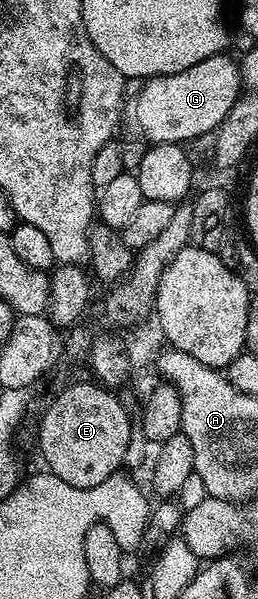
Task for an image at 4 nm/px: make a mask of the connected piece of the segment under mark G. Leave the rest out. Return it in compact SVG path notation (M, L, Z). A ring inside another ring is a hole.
M228 53L211 55L198 65L190 65L190 69L182 69L182 73L146 79L144 88L134 99L139 134L149 144L186 144L202 133L216 131L241 95L240 65Z

